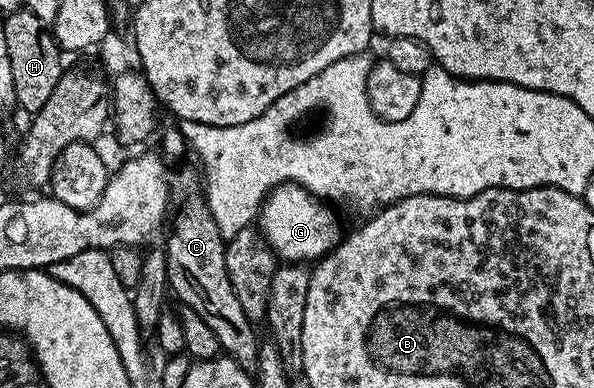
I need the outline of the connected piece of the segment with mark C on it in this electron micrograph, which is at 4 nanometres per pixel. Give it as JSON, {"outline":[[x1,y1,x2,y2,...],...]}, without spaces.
{"outline":[[197,189,183,193,181,198,178,212,176,208,170,222,172,230,168,244,164,246,171,293,176,294,185,307,196,311,211,327,217,336,219,349,225,355,246,371,253,371,258,365,260,338,256,336,253,321,244,314,233,293,224,260,225,240,219,234,205,197]]}

